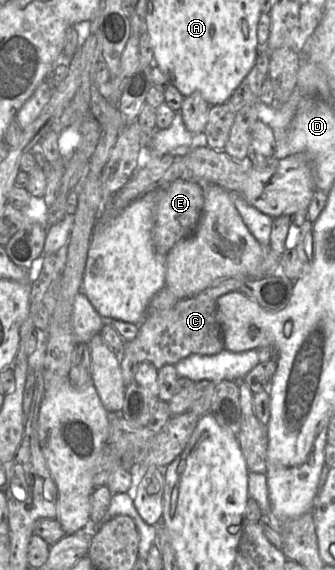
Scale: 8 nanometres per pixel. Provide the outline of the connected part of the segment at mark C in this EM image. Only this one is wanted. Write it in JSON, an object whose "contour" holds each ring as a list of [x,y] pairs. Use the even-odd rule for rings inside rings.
{"contour":[[[201,292],[193,297],[178,300],[171,308],[148,313],[139,325],[138,334],[130,341],[125,341],[122,352],[128,357],[134,357],[137,362],[148,361],[157,369],[166,364],[175,365],[180,360],[192,354],[215,355],[224,350],[221,325],[216,313],[216,300]]]}

